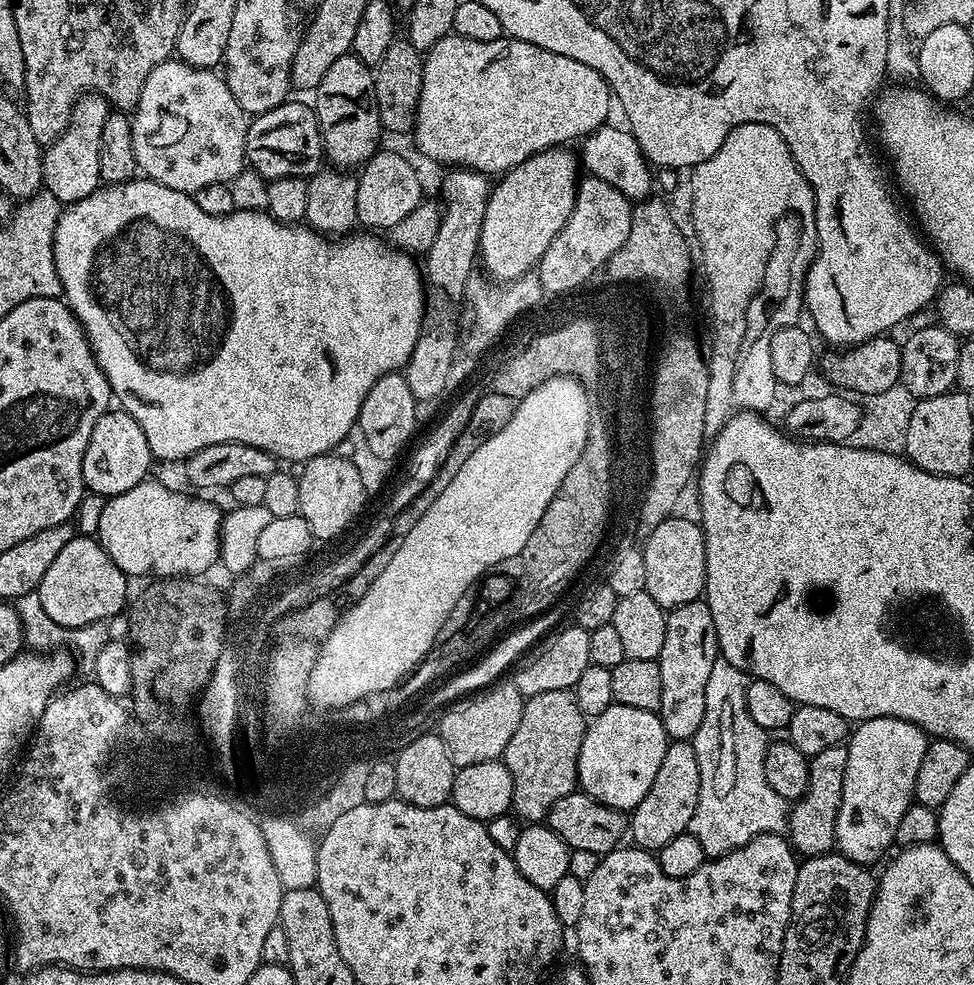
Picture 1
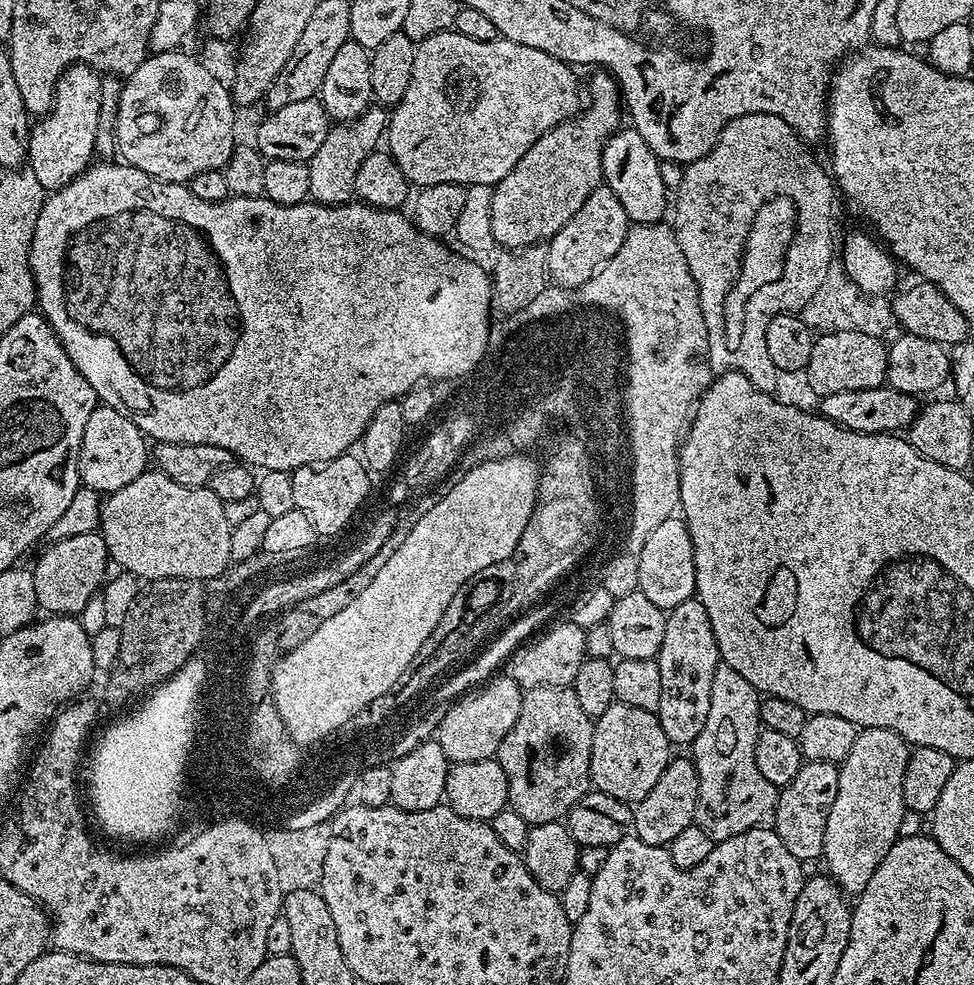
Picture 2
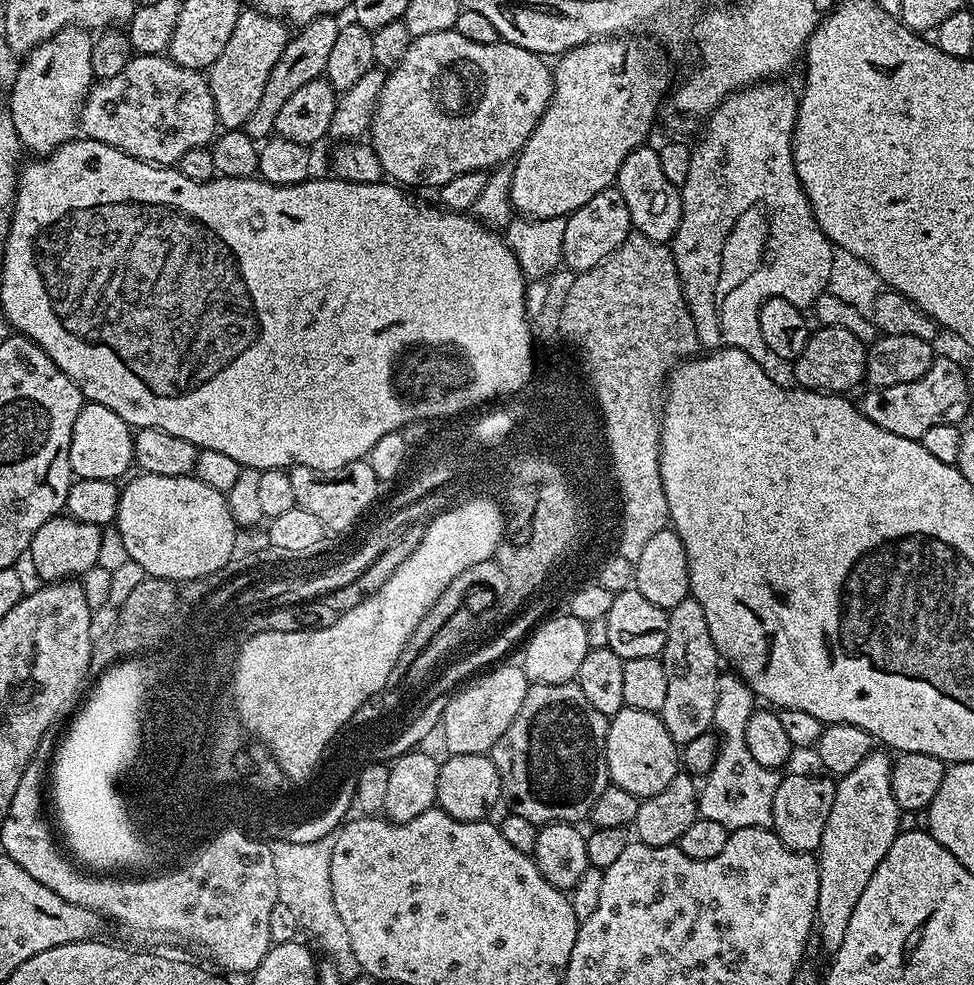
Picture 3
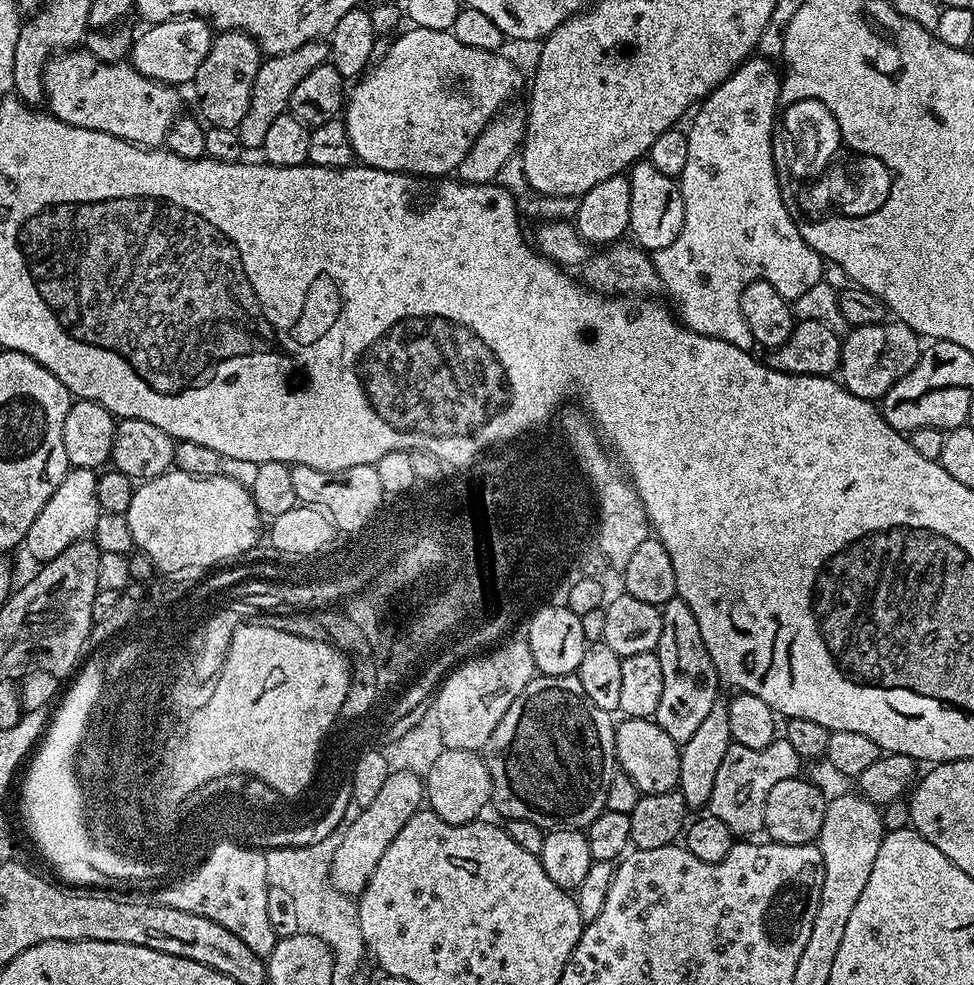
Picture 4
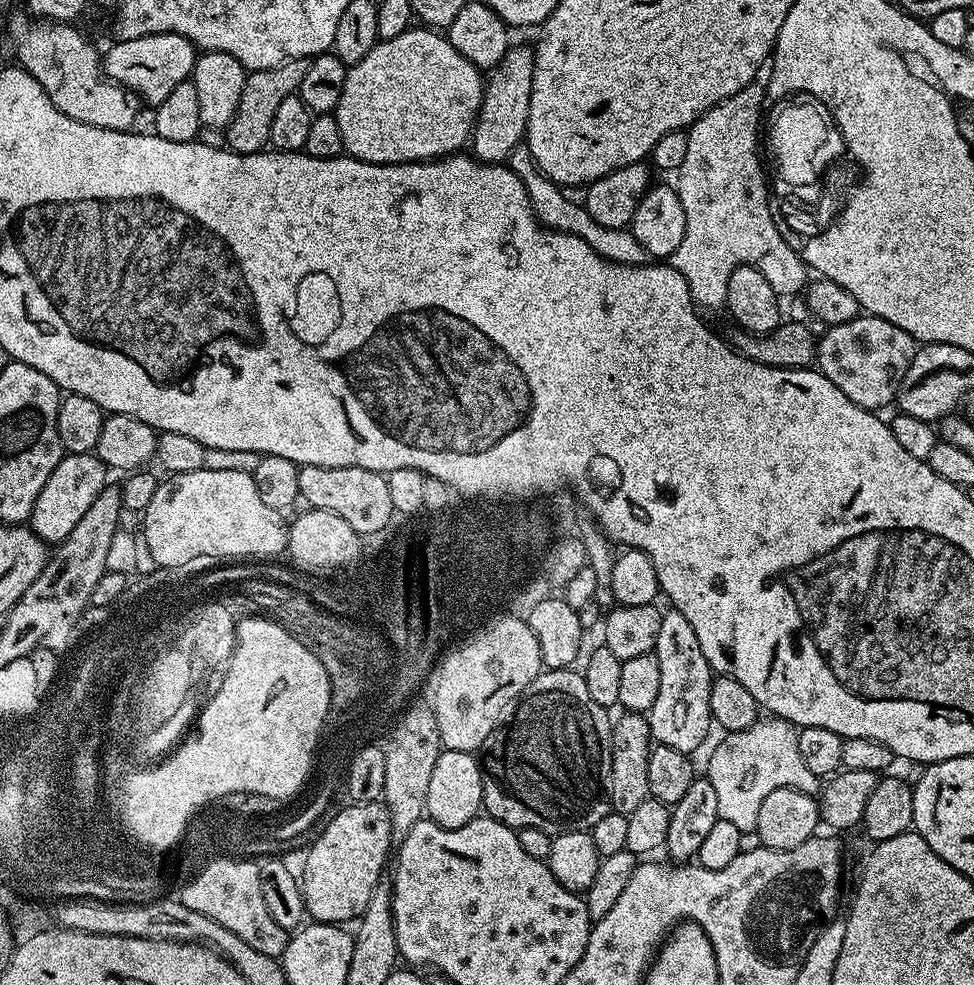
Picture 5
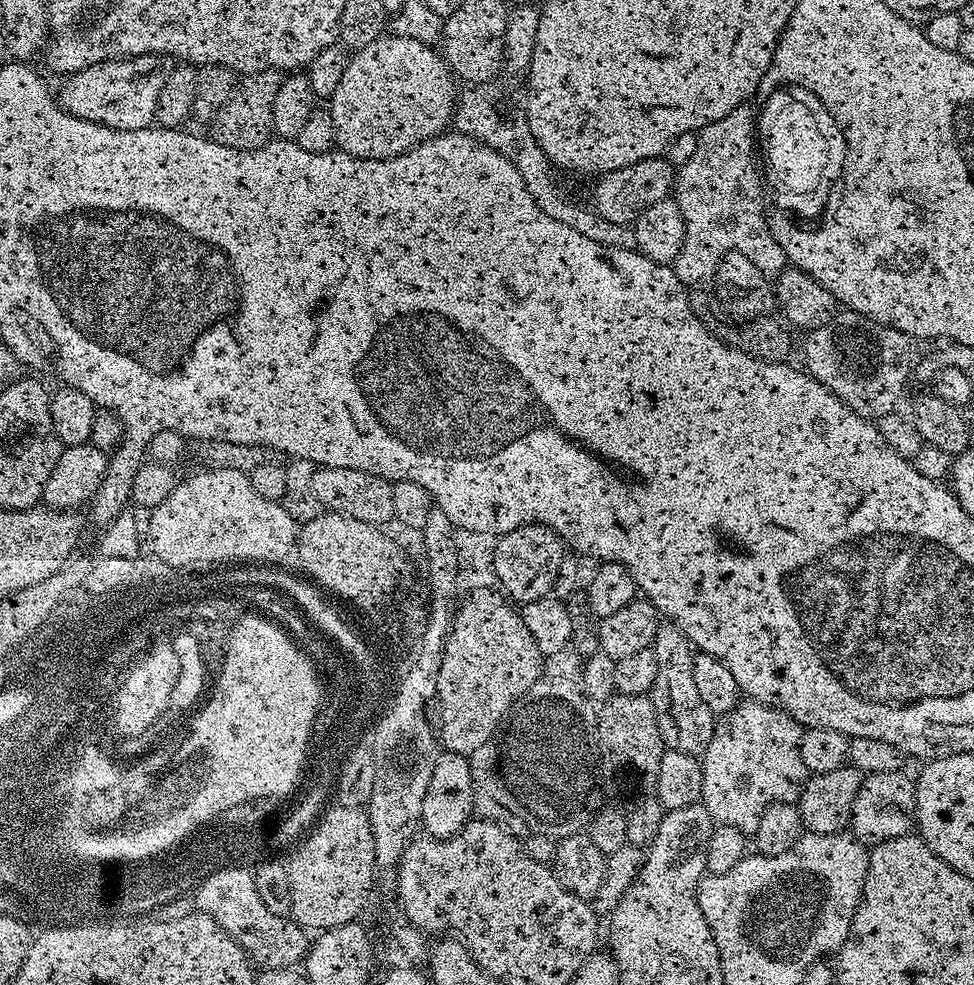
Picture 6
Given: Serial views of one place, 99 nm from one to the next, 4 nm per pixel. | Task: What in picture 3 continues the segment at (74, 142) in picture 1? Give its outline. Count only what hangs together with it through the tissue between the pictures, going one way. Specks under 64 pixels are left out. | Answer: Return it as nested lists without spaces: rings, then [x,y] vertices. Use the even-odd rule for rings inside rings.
[[[79,26],[64,28],[23,57],[17,78],[7,93],[6,107],[20,143],[28,152],[47,154],[77,135],[80,111],[94,83],[90,66],[93,39],[91,31]]]

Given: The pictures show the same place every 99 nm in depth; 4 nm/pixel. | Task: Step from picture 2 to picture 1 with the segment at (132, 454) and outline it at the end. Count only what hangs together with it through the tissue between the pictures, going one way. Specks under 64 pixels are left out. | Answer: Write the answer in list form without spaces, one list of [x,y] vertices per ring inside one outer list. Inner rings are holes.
[[[109,410],[94,426],[94,434],[86,448],[83,462],[85,489],[89,493],[97,492],[100,498],[117,496],[149,479],[152,464],[154,457],[140,423],[129,412]]]

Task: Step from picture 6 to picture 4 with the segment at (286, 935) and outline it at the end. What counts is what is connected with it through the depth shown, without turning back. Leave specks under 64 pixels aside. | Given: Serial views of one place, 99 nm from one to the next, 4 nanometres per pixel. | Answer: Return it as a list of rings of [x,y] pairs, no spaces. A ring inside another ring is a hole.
[[[241,844],[214,845],[209,855],[195,869],[159,889],[159,903],[174,906],[174,910],[186,910],[186,914],[202,914],[202,918],[210,918],[218,922],[218,926],[226,926],[226,930],[230,930],[230,934],[238,934],[238,938],[242,938],[242,942],[246,942],[254,954],[266,958],[274,950],[278,938],[274,934],[274,926],[270,926],[270,917],[266,911],[266,894],[270,883],[267,880],[264,855],[263,851]]]

